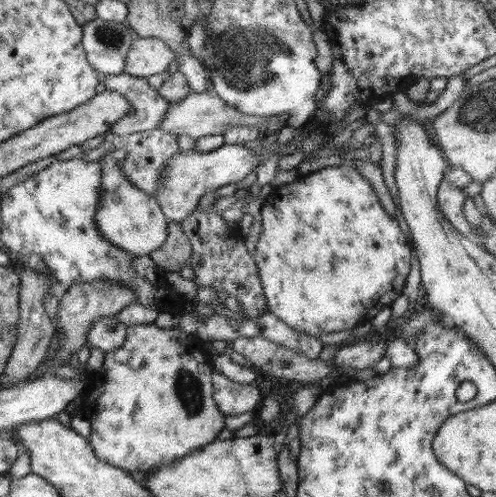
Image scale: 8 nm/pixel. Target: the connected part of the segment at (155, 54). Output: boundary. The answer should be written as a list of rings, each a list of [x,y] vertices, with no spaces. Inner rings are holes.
[[[138,38],[126,54],[124,72],[146,79],[168,70],[174,59],[176,53],[160,38]]]

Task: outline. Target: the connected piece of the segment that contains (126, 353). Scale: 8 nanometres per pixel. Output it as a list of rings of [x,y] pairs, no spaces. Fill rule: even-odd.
[[[140,324],[127,327],[126,340],[116,349],[106,354],[102,370],[89,373],[81,397],[80,412],[88,417],[92,426],[91,436],[87,439],[100,460],[124,470],[147,472],[172,464],[218,439],[220,432],[226,429],[226,415],[218,409],[212,397],[212,354],[206,342],[179,329],[164,330],[154,324]]]

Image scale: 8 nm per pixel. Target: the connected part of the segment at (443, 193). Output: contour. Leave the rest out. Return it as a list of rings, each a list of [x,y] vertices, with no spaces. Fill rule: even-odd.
[[[446,178],[440,182],[437,192],[437,201],[440,212],[449,220],[450,224],[470,240],[476,240],[472,225],[466,220],[463,204],[466,195],[462,189],[452,186]]]

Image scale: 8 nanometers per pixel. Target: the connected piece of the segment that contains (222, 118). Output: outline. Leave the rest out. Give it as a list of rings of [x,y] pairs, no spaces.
[[[207,91],[200,93],[191,93],[184,100],[170,104],[170,110],[166,112],[166,118],[162,120],[160,129],[174,133],[174,135],[187,134],[190,138],[200,138],[208,135],[223,135],[228,128],[232,126],[260,126],[266,133],[269,116],[248,115],[238,111],[234,105],[226,103],[220,97],[211,96]]]

